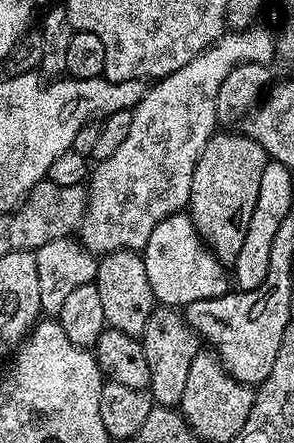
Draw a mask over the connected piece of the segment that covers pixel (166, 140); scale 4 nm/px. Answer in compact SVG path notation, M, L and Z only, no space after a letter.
M263 23L253 24L248 29L224 31L210 49L201 51L201 55L189 59L185 67L173 71L168 77L158 78L148 88L141 103L133 110L133 124L129 126L129 136L125 143L121 143L121 147L117 147L109 159L98 162L90 170L89 184L86 186L87 210L77 230L83 248L96 255L112 253L118 249L142 251L149 243L149 235L153 235L153 227L157 227L161 219L190 206L193 171L197 167L199 153L207 140L217 132L215 104L217 91L225 81L225 75L229 75L229 71L241 63L270 66L271 60L274 62L277 57L275 39L276 34L270 33Z

